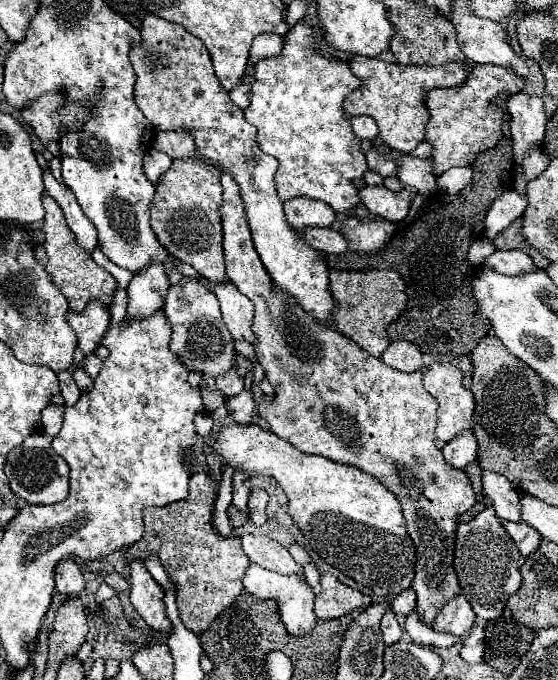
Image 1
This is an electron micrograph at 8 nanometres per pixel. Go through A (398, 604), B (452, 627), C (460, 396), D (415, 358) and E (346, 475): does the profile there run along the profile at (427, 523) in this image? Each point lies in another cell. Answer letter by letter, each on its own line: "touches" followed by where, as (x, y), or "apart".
A: touches (415, 597)
B: touches (443, 605)
C: touches (436, 402)
D: touches (397, 368)
E: touches (368, 474)

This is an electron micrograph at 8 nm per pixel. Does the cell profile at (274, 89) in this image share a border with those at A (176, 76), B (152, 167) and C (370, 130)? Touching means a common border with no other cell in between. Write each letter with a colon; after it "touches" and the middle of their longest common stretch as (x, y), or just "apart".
A: touches (265, 154)
B: apart
C: touches (354, 132)

